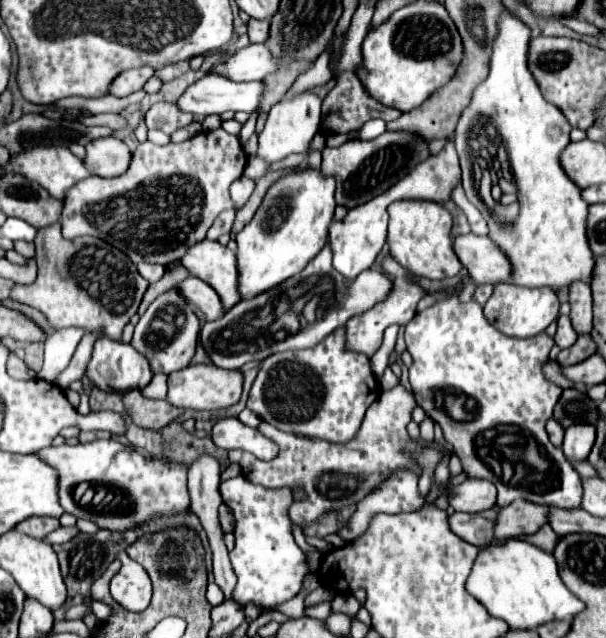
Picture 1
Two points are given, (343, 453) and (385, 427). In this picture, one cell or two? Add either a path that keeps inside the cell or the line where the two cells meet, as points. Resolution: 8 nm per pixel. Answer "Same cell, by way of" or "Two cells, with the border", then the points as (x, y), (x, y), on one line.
Same cell, by way of (353, 445)

